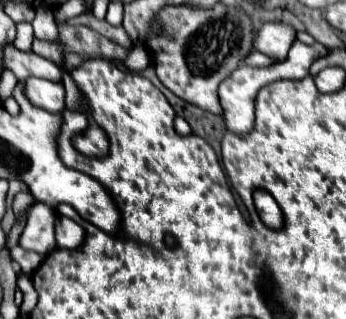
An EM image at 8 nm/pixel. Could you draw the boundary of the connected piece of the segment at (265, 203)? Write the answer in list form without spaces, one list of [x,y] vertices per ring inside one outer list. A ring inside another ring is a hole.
[[[257,189],[253,193],[253,201],[255,201],[255,207],[257,207],[257,213],[261,217],[261,221],[271,227],[271,229],[277,229],[283,225],[283,213],[277,205],[277,201],[273,199],[273,195],[269,195],[269,191],[265,189]]]

